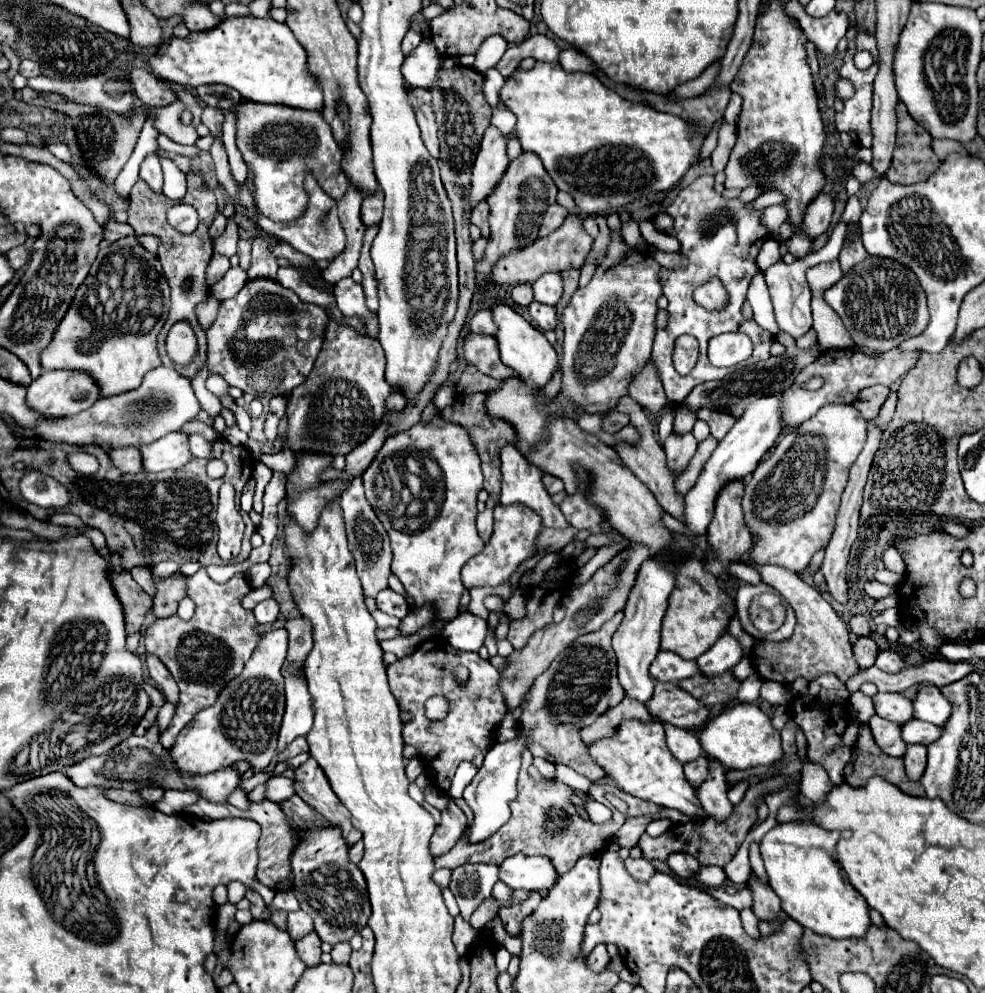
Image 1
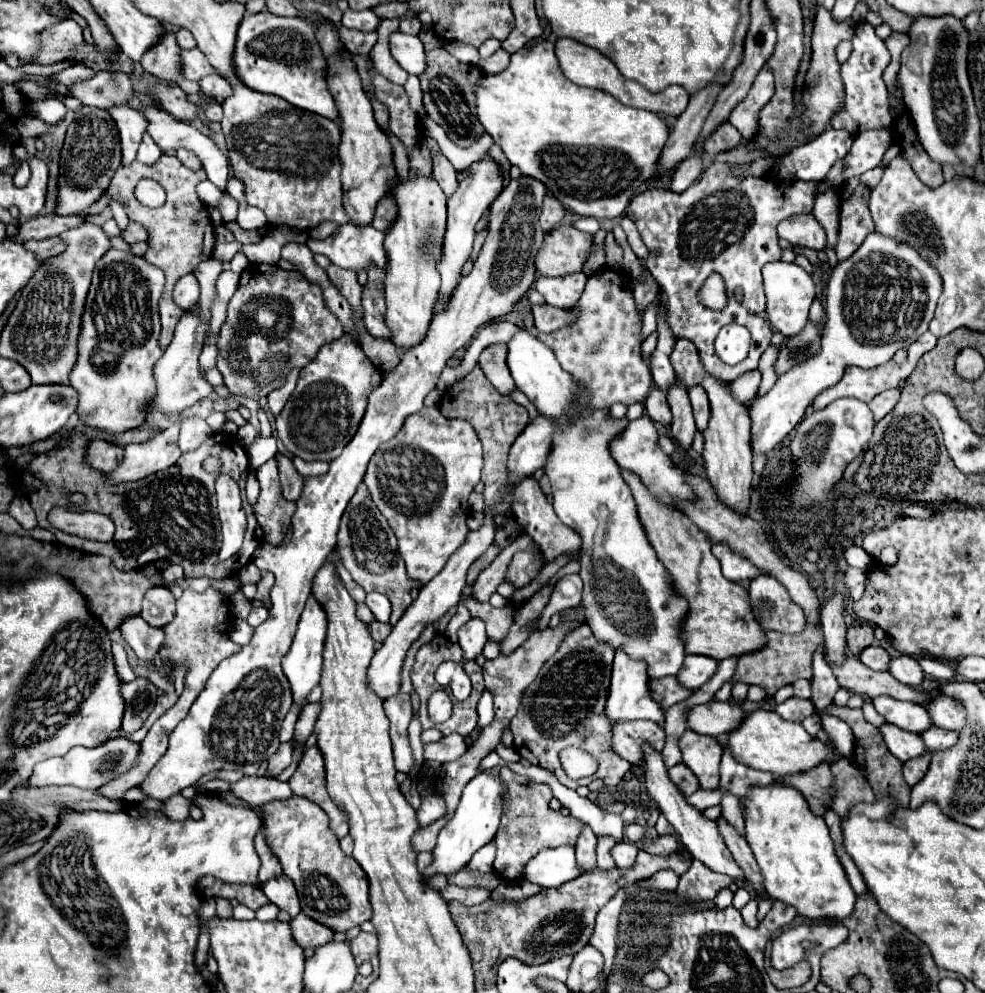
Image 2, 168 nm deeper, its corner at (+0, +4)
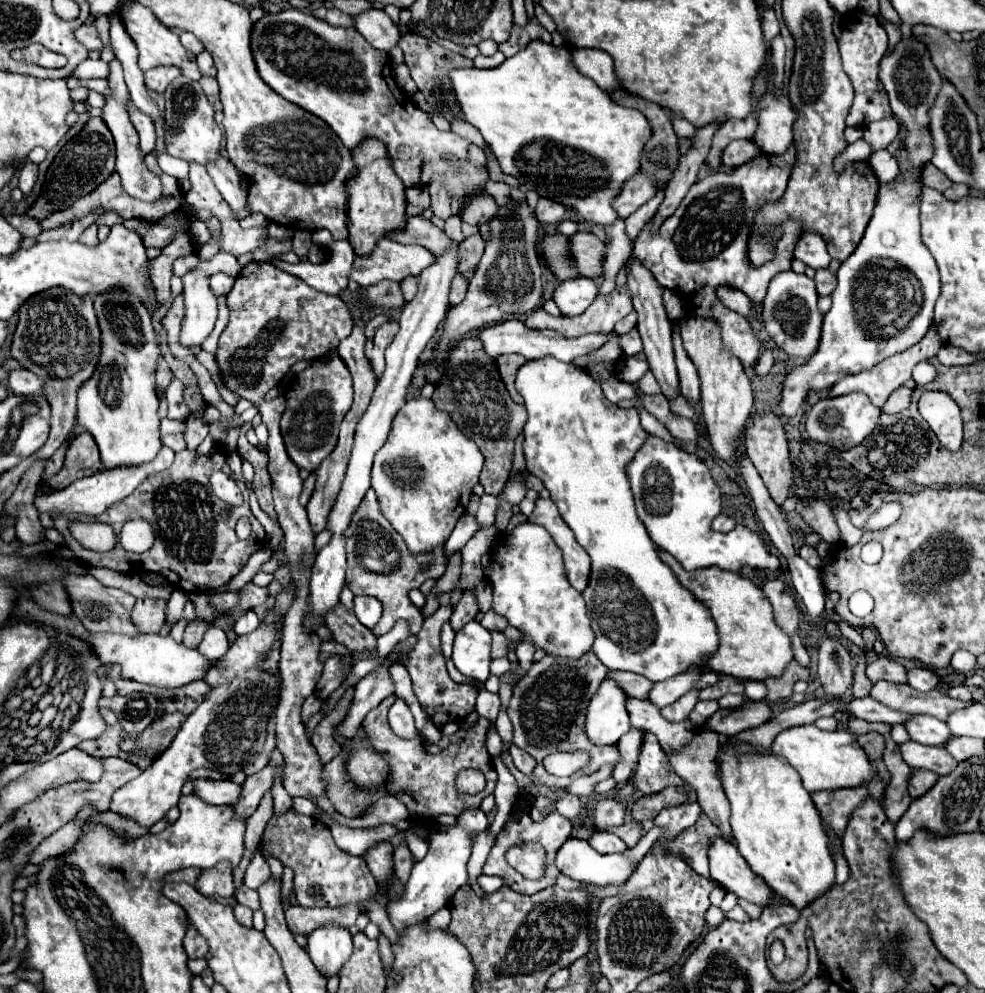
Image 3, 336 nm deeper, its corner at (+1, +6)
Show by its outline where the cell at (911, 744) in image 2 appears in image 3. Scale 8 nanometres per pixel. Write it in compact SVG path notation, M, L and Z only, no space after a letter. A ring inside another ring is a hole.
M908 740L900 744L902 758L912 768L926 768L936 774L948 774L956 768L956 760L940 746L920 746L920 742Z

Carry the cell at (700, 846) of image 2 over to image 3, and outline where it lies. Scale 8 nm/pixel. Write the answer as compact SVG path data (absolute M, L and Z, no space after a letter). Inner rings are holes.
M712 838L708 842L708 864L710 876L728 892L734 892L738 898L744 898L748 902L766 906L772 890L768 890L758 874L752 874L752 870L748 870L748 862L740 858L740 852L732 842Z

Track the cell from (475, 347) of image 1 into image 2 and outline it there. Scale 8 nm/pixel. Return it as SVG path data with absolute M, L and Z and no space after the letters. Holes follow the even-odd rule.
M495 344L485 348L485 352L479 358L479 366L483 368L489 382L499 390L499 394L511 394L515 390L515 382L507 368L507 346Z

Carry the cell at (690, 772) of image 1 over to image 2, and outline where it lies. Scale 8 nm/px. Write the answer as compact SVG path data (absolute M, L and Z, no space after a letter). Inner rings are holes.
M675 764L669 770L669 778L673 780L673 784L677 784L677 788L681 788L683 796L691 796L695 790L699 790L699 780L685 764Z

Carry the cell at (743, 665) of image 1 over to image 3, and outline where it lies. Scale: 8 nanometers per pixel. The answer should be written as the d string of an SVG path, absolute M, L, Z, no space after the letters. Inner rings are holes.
M700 700L700 702L694 706L690 718L692 718L692 722L696 722L696 726L702 726L704 720L706 720L708 716L712 716L716 710L718 710L718 700Z

